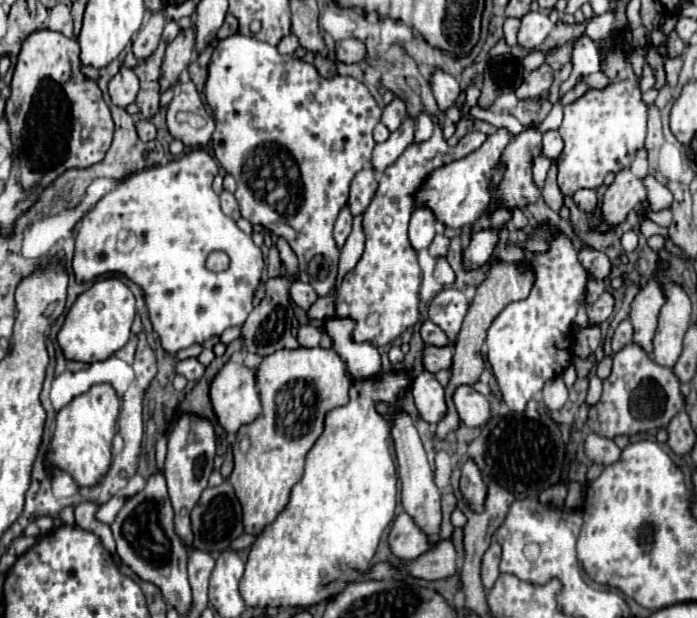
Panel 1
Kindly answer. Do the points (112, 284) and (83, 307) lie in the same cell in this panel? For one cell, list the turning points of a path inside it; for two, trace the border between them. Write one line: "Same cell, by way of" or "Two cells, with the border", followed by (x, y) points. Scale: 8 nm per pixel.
Same cell, by way of (96, 296)

